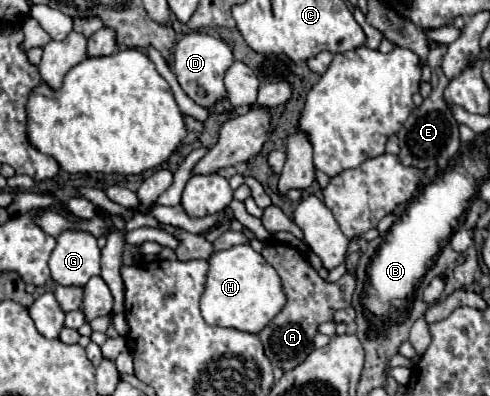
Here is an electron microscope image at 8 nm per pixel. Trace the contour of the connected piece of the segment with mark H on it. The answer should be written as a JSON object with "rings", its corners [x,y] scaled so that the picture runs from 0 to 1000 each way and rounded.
{"rings":[[[508,616],[439,636],[427,652],[422,722],[410,747],[410,793],[422,818],[529,843],[533,828],[541,828],[541,818],[549,818],[549,808],[557,808],[557,798],[573,788],[578,773],[582,737],[569,692]]]}

